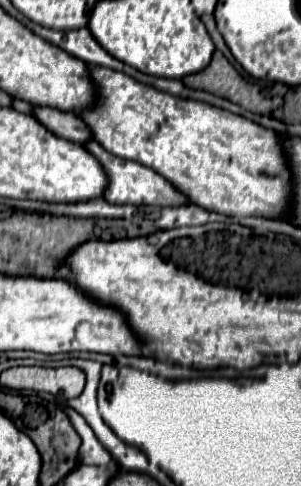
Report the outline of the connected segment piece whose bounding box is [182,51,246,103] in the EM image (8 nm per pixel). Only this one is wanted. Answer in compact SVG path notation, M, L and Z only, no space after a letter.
M214 51L210 65L194 75L182 77L182 83L190 89L202 89L228 101L242 103L242 83L246 81L220 51Z

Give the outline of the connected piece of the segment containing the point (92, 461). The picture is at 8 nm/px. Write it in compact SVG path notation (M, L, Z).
M64 407L64 411L70 415L70 421L74 423L74 429L78 431L82 445L80 445L80 459L86 465L116 465L112 455L108 453L108 449L104 449L104 445L96 439L94 431L88 427L88 423L82 419L82 415L78 415L76 411L70 411L68 407Z

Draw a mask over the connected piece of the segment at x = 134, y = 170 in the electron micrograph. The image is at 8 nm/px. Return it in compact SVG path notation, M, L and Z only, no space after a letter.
M96 141L86 143L86 151L90 151L98 159L102 169L106 171L108 187L106 187L102 197L108 203L136 203L136 205L158 205L158 207L176 207L178 203L186 203L186 199L182 199L182 195L178 195L178 191L174 191L174 187L170 187L170 183L166 183L166 179L162 179L162 175L158 175L150 167L144 167L144 165L128 161L128 159L120 159L116 155L110 155Z

